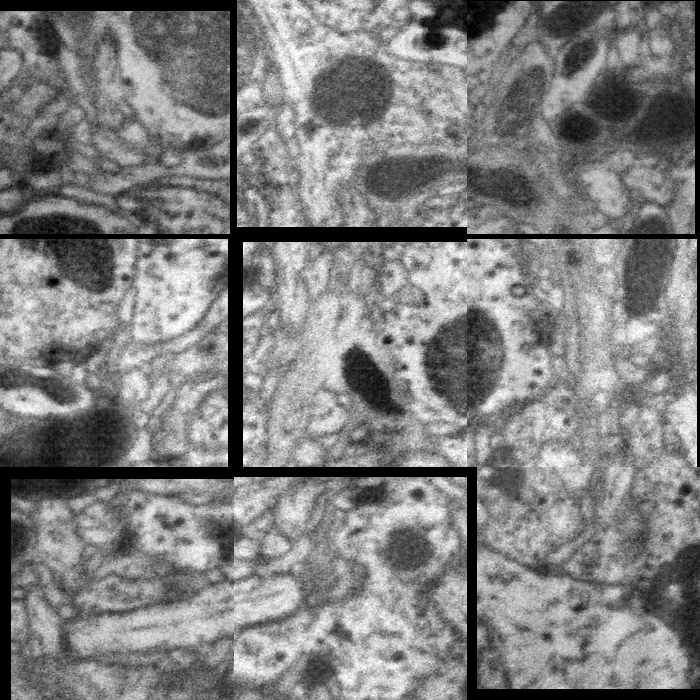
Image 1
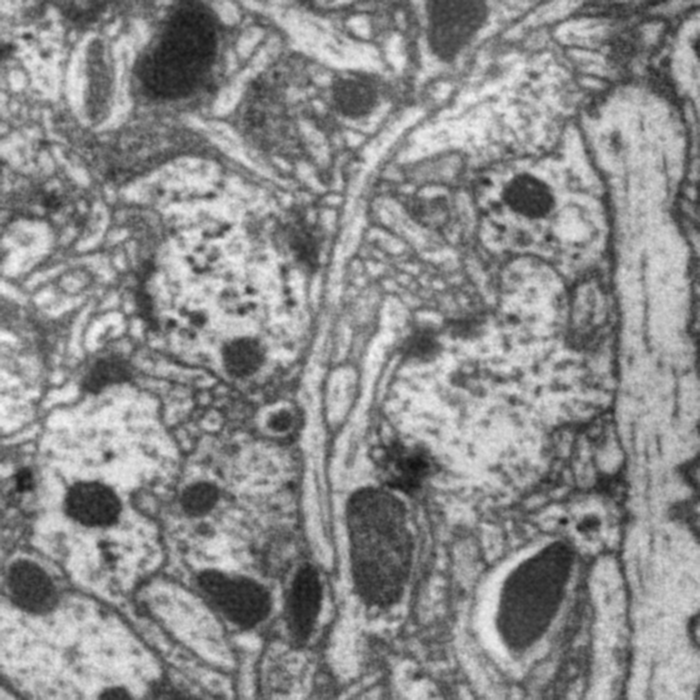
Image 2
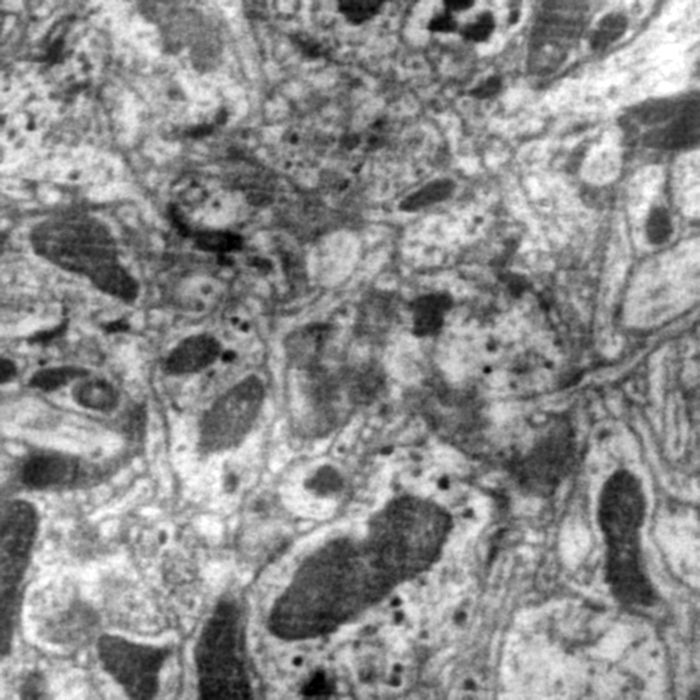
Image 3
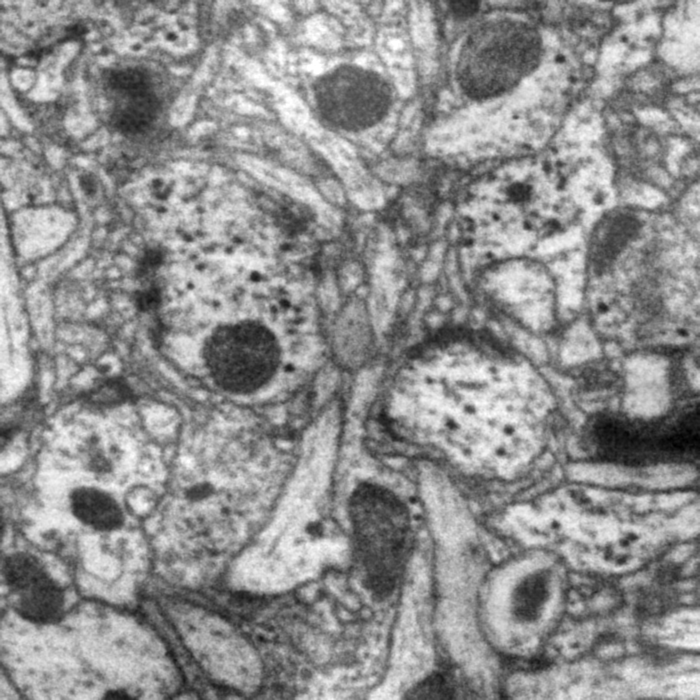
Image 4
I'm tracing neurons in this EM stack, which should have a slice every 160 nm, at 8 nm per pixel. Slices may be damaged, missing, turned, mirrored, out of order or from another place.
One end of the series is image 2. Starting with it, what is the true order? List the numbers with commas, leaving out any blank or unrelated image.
2, 4, 1, 3

